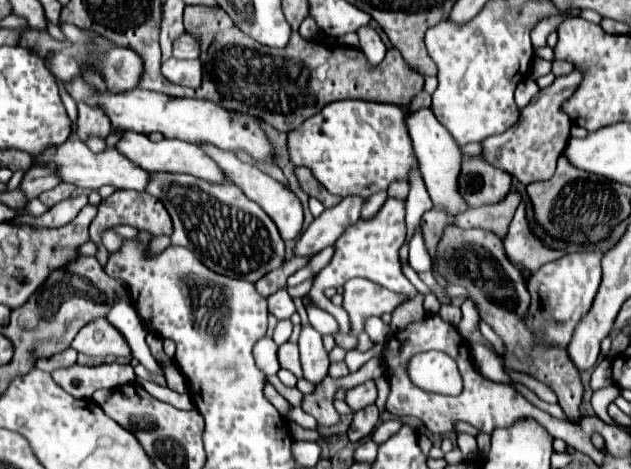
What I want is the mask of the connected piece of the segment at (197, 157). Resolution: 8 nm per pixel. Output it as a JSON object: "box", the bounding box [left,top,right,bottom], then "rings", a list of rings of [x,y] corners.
{"box":[116,131,232,183],"rings":[[[124,131],[122,139],[118,141],[116,147],[122,155],[126,155],[128,159],[132,159],[136,165],[140,165],[142,169],[146,169],[148,173],[186,173],[192,177],[198,177],[206,183],[232,183],[226,173],[218,167],[218,163],[214,163],[214,159],[210,159],[200,147],[190,147],[188,143],[182,141],[174,141],[174,139],[162,139],[158,143],[150,141],[146,135],[138,135],[134,131]]]}

